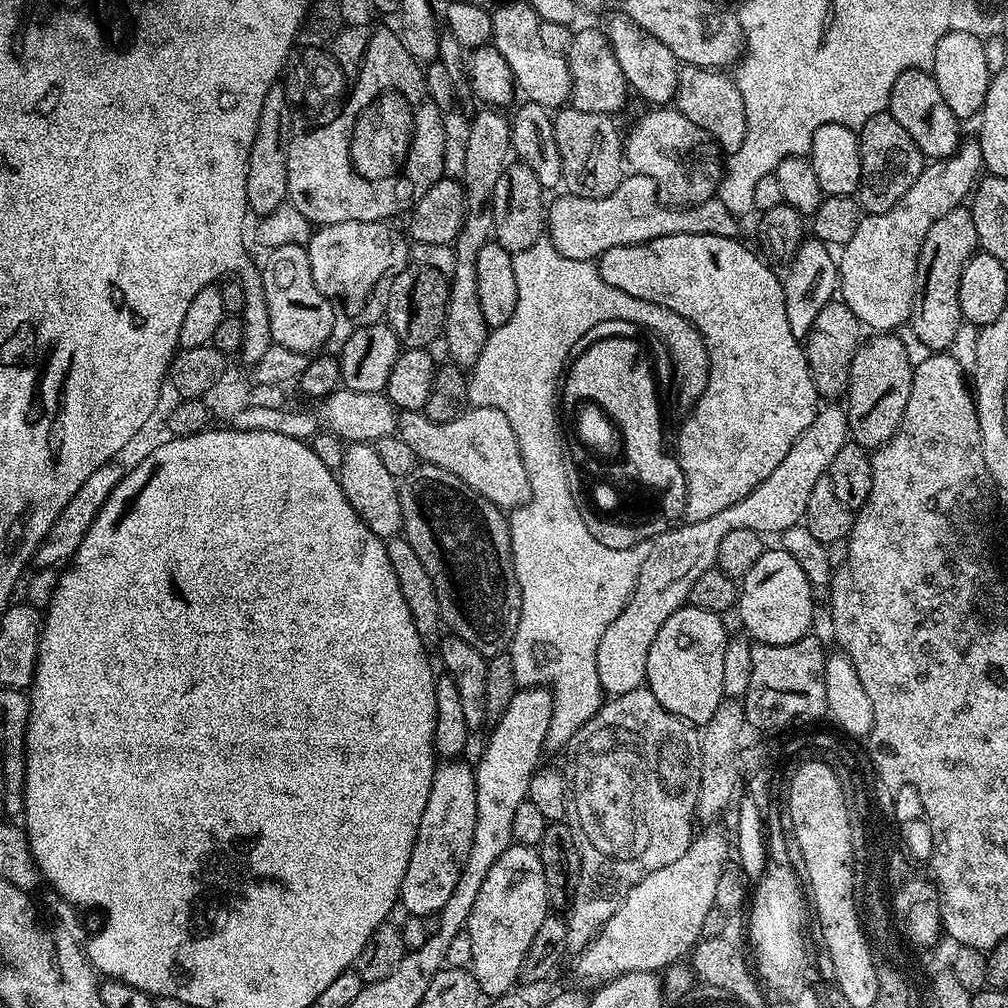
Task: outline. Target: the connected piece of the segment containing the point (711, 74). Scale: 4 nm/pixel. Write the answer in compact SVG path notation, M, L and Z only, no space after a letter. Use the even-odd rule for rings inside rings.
M683 65L674 104L685 118L694 122L694 126L712 136L721 153L734 153L740 149L742 142L746 142L746 102L742 102L742 94L731 75L715 68Z

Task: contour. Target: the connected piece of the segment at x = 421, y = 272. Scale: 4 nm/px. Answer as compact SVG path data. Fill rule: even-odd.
M413 263L407 268L403 268L394 278L394 282L388 291L388 306L386 309L386 323L393 332L396 339L400 341L404 348L427 348L433 347L432 343L441 339L444 323L448 317L448 286L449 277L444 276L436 268L431 268L428 264Z

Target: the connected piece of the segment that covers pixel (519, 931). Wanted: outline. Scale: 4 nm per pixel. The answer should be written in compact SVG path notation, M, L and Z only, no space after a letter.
M513 843L502 854L502 858L498 858L498 862L490 866L490 874L486 874L486 882L482 882L482 890L478 890L474 910L470 910L466 925L466 931L470 934L472 951L470 971L475 974L480 991L485 997L495 998L517 987L516 979L521 979L524 960L531 950L531 942L534 941L539 926L549 914L546 874L539 851L526 844Z

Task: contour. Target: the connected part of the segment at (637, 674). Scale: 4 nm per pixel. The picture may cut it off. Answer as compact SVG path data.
M832 402L824 406L828 408L821 407L817 411L814 422L810 422L794 446L790 446L790 454L778 462L774 474L770 474L766 482L742 498L742 502L734 502L734 506L726 506L726 510L718 510L718 514L702 522L684 522L669 527L669 532L651 541L648 557L638 574L632 597L618 618L614 618L614 622L606 628L606 634L602 634L602 642L598 644L598 678L609 697L621 696L645 683L646 654L650 654L650 646L654 646L654 638L658 638L662 622L666 622L670 614L685 607L690 590L694 590L694 582L698 582L706 570L717 567L719 546L731 531L781 534L803 521L814 482L827 473L830 462L834 462L834 454L838 454L838 450L842 450L842 446L850 440L848 413L838 405Z

